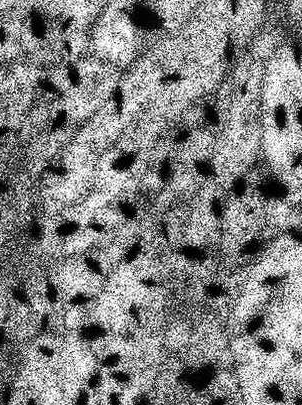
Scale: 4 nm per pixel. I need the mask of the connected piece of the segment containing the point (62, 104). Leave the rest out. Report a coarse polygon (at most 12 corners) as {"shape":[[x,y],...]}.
{"shape":[[49,65],[27,125],[79,126],[113,98],[117,67]]}

